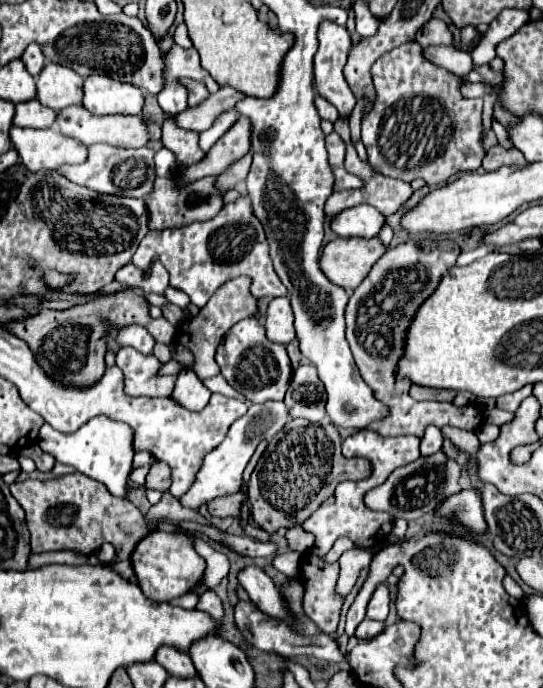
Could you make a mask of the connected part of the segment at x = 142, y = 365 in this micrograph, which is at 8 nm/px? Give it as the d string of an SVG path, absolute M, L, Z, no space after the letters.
M120 348L116 352L116 366L122 370L124 374L124 392L128 396L170 396L170 390L174 388L174 378L176 376L164 376L164 378L158 378L156 376L156 370L160 366L160 362L154 358L154 356L144 356L144 354L138 354L134 348Z

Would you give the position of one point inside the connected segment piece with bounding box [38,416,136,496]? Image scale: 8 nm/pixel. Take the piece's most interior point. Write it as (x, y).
(103, 449)

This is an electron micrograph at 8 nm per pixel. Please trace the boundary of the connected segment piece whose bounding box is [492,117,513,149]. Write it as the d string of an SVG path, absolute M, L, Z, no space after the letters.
M492 117L492 129L495 131L498 143L506 149L513 148L506 128Z

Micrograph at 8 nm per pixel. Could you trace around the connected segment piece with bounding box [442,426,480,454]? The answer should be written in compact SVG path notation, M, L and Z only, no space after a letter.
M444 426L442 434L448 436L454 442L454 446L458 446L460 450L466 450L468 454L474 454L474 450L478 450L478 446L480 446L480 440L476 438L476 432L472 432L472 430L460 430L454 426Z

